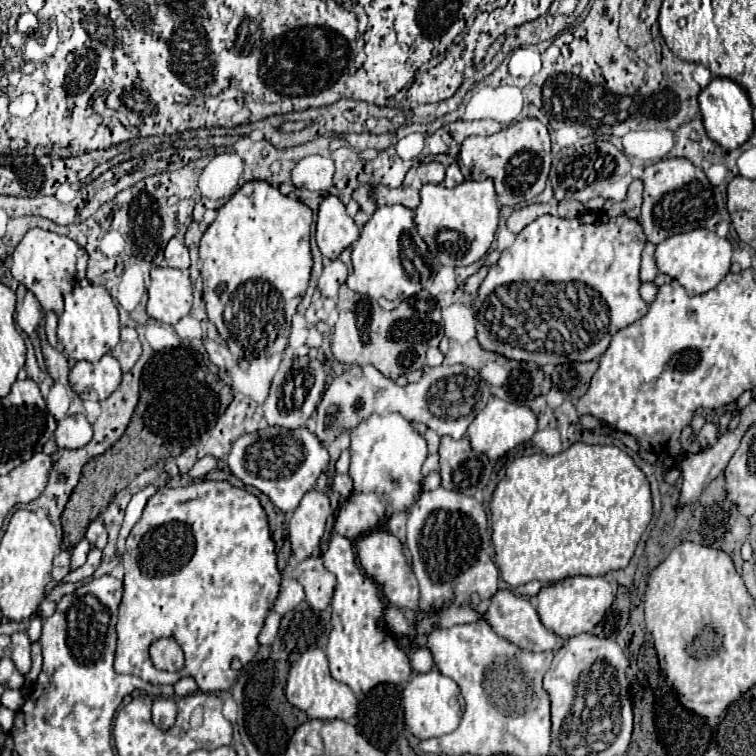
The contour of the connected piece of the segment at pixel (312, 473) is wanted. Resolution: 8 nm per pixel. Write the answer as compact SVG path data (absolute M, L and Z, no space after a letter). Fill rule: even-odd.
M266 428L254 434L244 434L238 438L230 450L228 466L234 476L244 484L262 490L282 512L290 514L298 508L302 496L314 488L318 476L328 468L328 450L320 440L306 428Z

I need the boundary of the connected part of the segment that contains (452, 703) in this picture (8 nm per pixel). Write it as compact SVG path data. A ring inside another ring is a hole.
M432 668L426 674L414 674L402 692L402 702L404 702L406 726L418 740L450 734L458 728L462 718L460 688L452 678L440 674L438 668Z

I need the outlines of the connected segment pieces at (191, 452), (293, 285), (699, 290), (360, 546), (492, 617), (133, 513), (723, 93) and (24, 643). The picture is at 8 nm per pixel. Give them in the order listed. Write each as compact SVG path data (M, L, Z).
M190 446L190 448L186 448L186 450L176 458L176 464L178 464L180 472L184 474L184 472L188 472L188 470L194 466L196 460L198 460L198 458L196 458L196 448Z
M252 180L252 182L246 182L220 210L218 210L218 216L216 220L208 226L208 230L204 232L202 240L200 240L200 260L202 260L202 280L204 280L204 302L206 302L206 310L208 310L208 320L218 328L218 334L222 336L222 340L226 342L226 346L230 348L232 356L234 358L256 358L256 356L274 356L274 354L280 354L286 344L288 344L288 336L290 336L290 322L292 322L292 316L296 314L296 308L300 304L300 298L304 296L306 288L308 288L308 280L312 272L312 254L310 246L310 234L312 226L312 210L302 204L300 200L296 198L290 198L290 196L284 196L278 188L270 186L268 182L264 180Z
M696 228L686 234L676 234L666 238L656 246L656 264L658 270L678 280L690 296L704 294L720 284L720 280L730 272L732 264L732 244L726 238L720 238L716 232L706 228Z
M372 530L370 534L366 534L364 538L360 538L356 542L356 552L358 552L358 560L364 568L364 572L382 584L382 590L384 590L384 596L388 598L388 602L392 602L398 608L404 606L404 608L416 610L416 606L418 606L418 584L416 584L412 568L406 564L402 544L394 534L390 534L388 530Z
M498 590L492 598L490 598L490 608L488 612L484 614L486 622L492 626L492 630L498 634L498 636L504 636L508 638L510 642L518 644L520 648L526 648L526 650L534 650L534 652L544 652L544 650L558 650L564 640L560 640L556 634L552 634L550 630L544 628L544 624L540 622L538 618L538 612L536 608L532 606L532 602L528 602L528 598L520 596L520 594L514 594L512 590Z
M146 486L144 490L136 492L136 494L130 498L130 502L128 502L128 506L126 506L126 516L124 516L120 534L118 534L118 542L124 542L124 540L128 538L132 526L134 526L134 524L140 520L140 516L142 516L142 510L144 510L144 506L146 506L146 500L148 500L156 490L158 490L156 486Z
M714 78L700 92L698 100L700 100L700 112L702 112L706 132L722 148L734 150L734 148L742 146L752 136L752 130L754 130L752 104L750 104L750 98L748 98L748 94L746 94L746 90L742 86L738 86L736 82L732 82L728 78Z
M26 632L12 634L12 662L20 674L30 672L30 640Z

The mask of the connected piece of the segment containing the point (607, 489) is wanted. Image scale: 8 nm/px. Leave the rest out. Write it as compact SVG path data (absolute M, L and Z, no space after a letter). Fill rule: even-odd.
M574 442L570 448L562 450L556 456L540 456L540 454L532 454L532 456L520 456L516 458L508 470L506 476L500 480L500 484L496 486L494 498L490 502L490 512L492 512L492 542L494 542L494 550L496 550L496 564L500 568L500 574L504 578L504 582L508 582L510 586L522 586L530 580L540 580L540 582L556 582L568 576L604 576L610 570L620 570L626 568L646 526L652 520L652 498L650 498L650 484L644 476L644 472L636 466L636 462L618 446L614 444L586 444L586 442Z

